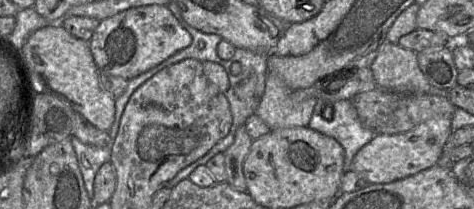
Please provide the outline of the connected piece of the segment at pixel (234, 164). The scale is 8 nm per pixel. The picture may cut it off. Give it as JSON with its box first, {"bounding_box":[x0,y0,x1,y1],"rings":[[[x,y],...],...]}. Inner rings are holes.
{"bounding_box":[224,124,253,192],"rings":[[[243,124],[236,130],[233,144],[224,152],[226,183],[241,192],[247,192],[243,164],[252,143],[253,139]]]}

